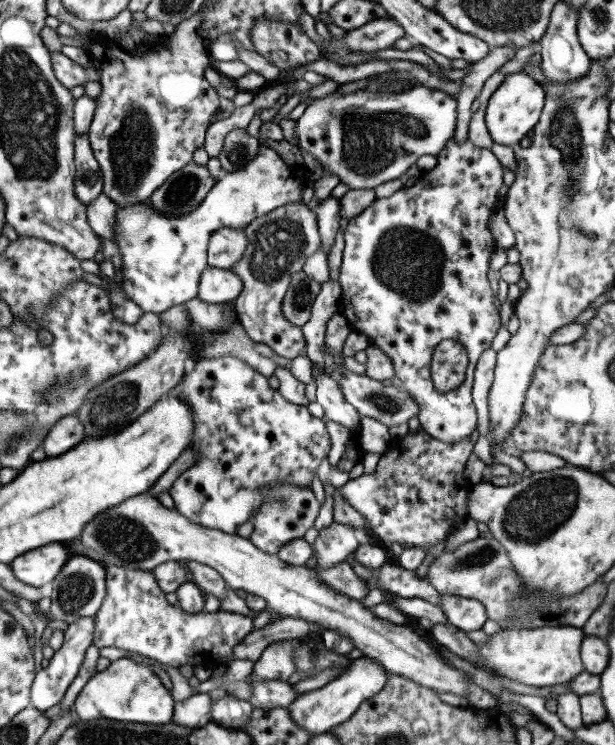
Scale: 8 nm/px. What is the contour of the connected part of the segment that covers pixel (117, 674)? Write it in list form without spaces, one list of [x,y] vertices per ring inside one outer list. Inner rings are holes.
[[[127,657],[111,661],[102,671],[87,680],[72,704],[81,720],[117,720],[139,724],[165,724],[173,716],[173,701],[161,681],[145,665],[139,665]]]

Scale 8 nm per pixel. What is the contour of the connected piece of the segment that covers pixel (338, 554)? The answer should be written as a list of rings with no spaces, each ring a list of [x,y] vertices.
[[[332,521],[327,527],[320,529],[314,539],[316,567],[325,569],[325,567],[346,561],[358,546],[359,542],[355,539],[355,527]]]

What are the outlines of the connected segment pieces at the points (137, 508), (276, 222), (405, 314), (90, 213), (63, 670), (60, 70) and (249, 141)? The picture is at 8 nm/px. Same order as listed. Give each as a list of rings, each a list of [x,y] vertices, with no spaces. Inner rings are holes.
[[[147,492],[101,510],[73,541],[74,544],[77,542],[83,544],[81,548],[99,554],[103,566],[151,571],[166,561],[190,561],[213,568],[228,588],[261,596],[272,613],[313,621],[323,625],[324,630],[345,635],[353,643],[353,648],[361,650],[363,656],[377,662],[388,674],[407,677],[436,693],[453,693],[465,699],[464,689],[469,682],[465,674],[447,664],[445,659],[441,660],[438,653],[411,628],[381,619],[359,601],[331,590],[321,578],[317,578],[314,568],[283,563],[276,554],[261,552],[249,539],[236,533],[191,523],[174,508],[163,507]]]
[[[285,204],[253,220],[243,228],[247,246],[243,256],[229,268],[241,279],[241,292],[233,300],[238,323],[253,342],[269,346],[277,356],[289,359],[305,349],[303,333],[281,315],[281,300],[291,274],[302,269],[307,257],[320,246],[314,215],[305,204]]]
[[[453,136],[445,142],[445,146],[443,146],[442,150],[439,150],[439,154],[436,154],[436,160],[435,166],[421,173],[421,176],[412,186],[402,186],[397,192],[394,192],[391,196],[387,196],[387,198],[373,199],[365,210],[347,222],[343,232],[344,247],[341,255],[339,277],[337,278],[341,290],[341,298],[338,302],[337,312],[345,317],[351,330],[365,334],[365,336],[369,338],[371,345],[379,348],[381,352],[384,352],[391,359],[394,376],[397,377],[397,380],[401,381],[403,388],[407,390],[407,394],[409,394],[409,396],[417,402],[417,406],[419,406],[416,417],[419,420],[419,425],[422,430],[426,434],[429,434],[429,436],[432,436],[434,440],[441,440],[446,444],[452,444],[453,442],[465,439],[466,436],[469,436],[476,428],[476,411],[471,398],[473,371],[477,360],[479,360],[479,355],[490,346],[491,339],[495,336],[495,332],[500,327],[498,310],[493,304],[493,294],[486,276],[489,257],[496,248],[491,232],[489,232],[489,228],[487,228],[487,220],[495,211],[495,199],[497,198],[499,187],[503,185],[503,171],[505,168],[497,161],[490,149],[475,146],[469,138],[465,138],[463,144],[457,144]],[[404,189],[405,192],[411,192],[413,196],[411,196],[411,198],[405,197],[405,200],[403,200],[401,194],[403,194]],[[445,339],[455,340],[465,349],[465,353],[467,353],[467,367],[464,372],[463,380],[461,380],[453,390],[438,392],[428,380],[427,368],[434,346],[437,345],[439,341]]]
[[[99,193],[93,201],[85,207],[87,225],[99,237],[113,240],[113,227],[115,227],[115,214],[117,206],[109,197]]]
[[[93,617],[79,618],[70,622],[63,631],[63,642],[58,650],[55,650],[51,658],[48,660],[48,665],[35,673],[34,680],[30,686],[29,702],[30,705],[44,712],[47,708],[60,704],[63,701],[63,696],[71,680],[75,678],[81,660],[83,660],[83,652],[92,644],[93,634]]]
[[[49,52],[49,59],[51,59],[54,78],[67,90],[87,81],[99,81],[99,74],[92,66],[79,66],[61,52]]]
[[[235,128],[225,134],[223,146],[217,155],[222,173],[237,171],[255,157],[259,142],[245,129]]]

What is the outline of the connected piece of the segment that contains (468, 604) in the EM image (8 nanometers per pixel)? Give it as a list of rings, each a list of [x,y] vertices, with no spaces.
[[[441,593],[439,608],[445,614],[447,622],[464,632],[481,629],[487,620],[483,604],[455,594]]]

